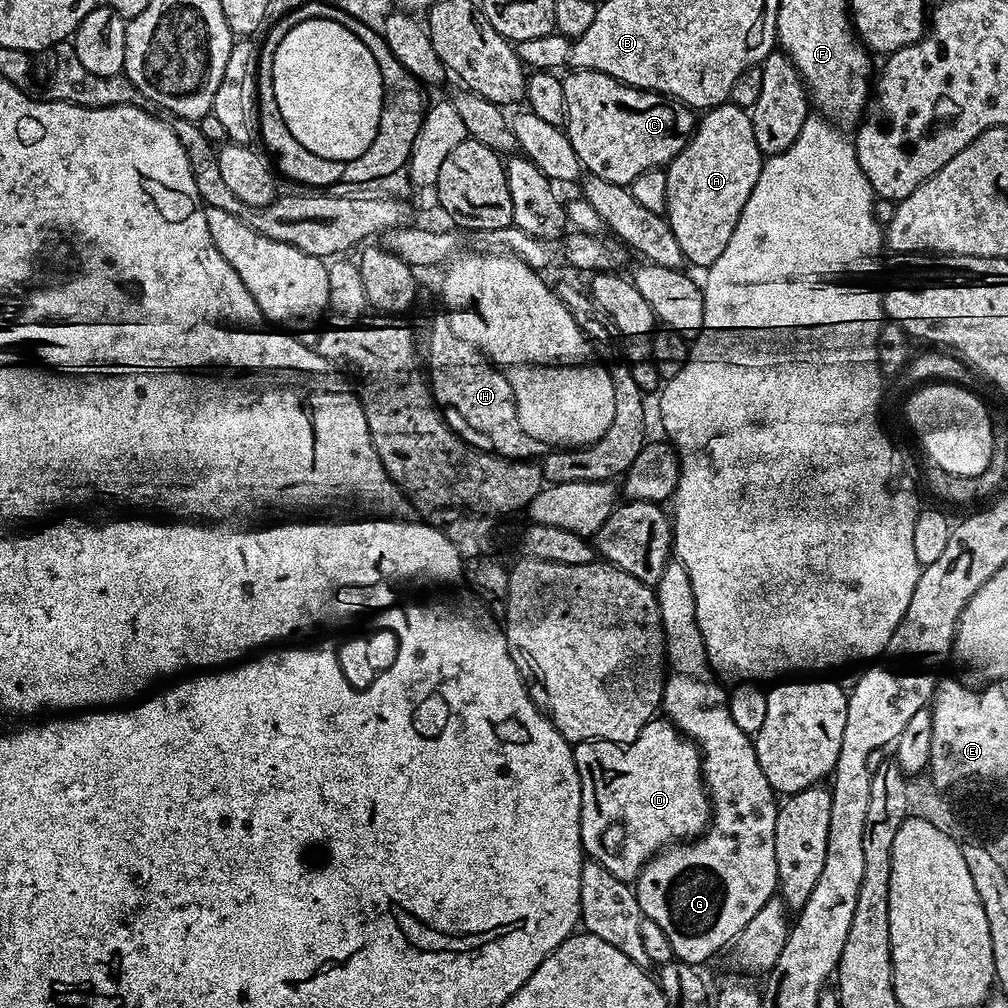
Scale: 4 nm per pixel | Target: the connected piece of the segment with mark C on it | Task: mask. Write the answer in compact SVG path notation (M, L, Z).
M601 72L569 73L563 77L566 133L581 165L591 175L630 186L638 174L667 166L688 145L698 123L688 105L658 92L632 88Z

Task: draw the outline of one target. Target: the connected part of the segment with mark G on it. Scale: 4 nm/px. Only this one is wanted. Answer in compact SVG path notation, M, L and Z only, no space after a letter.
M673 558L668 561L666 570L662 570L662 578L654 586L656 597L658 598L658 610L662 614L662 626L664 627L664 655L666 657L666 675L664 678L664 698L662 701L662 712L667 719L675 724L679 732L684 733L697 748L700 749L700 758L702 761L702 771L704 774L704 786L708 790L710 801L710 823L703 833L687 842L676 842L671 846L659 851L651 860L645 864L644 869L634 881L635 894L638 900L638 906L643 912L643 919L652 920L666 933L666 939L670 941L670 950L673 957L687 964L704 966L704 963L711 958L715 952L720 952L729 947L736 935L739 934L766 906L766 902L773 899L777 891L776 882L776 863L774 862L774 826L776 825L776 809L778 807L777 793L773 792L770 782L766 782L766 774L762 774L762 766L758 766L758 754L753 737L738 728L737 723L730 716L730 706L728 705L728 695L725 685L721 683L715 672L712 670L712 664L708 661L706 654L706 642L702 642L702 630L698 630L698 618L694 614L694 590L690 590L690 574L680 565L680 561Z

